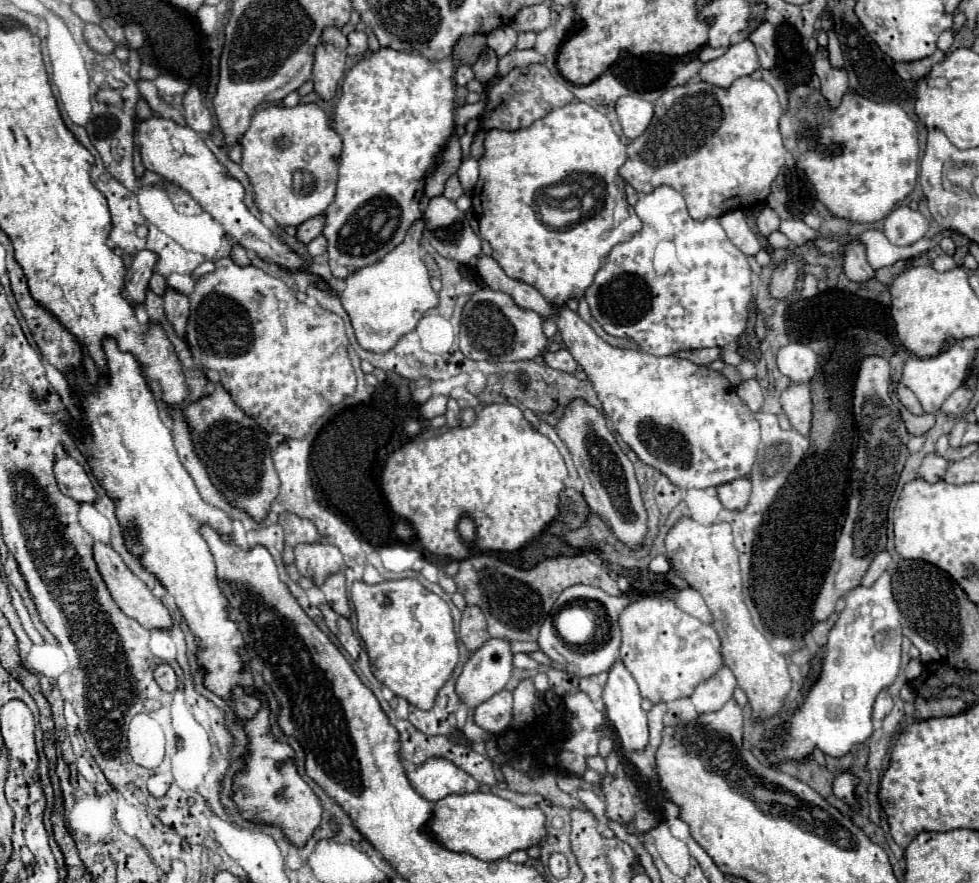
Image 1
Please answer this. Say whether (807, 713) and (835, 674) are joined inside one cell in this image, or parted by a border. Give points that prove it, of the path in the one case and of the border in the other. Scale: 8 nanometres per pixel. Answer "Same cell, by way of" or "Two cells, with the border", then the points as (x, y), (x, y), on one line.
Same cell, by way of (818, 692)

